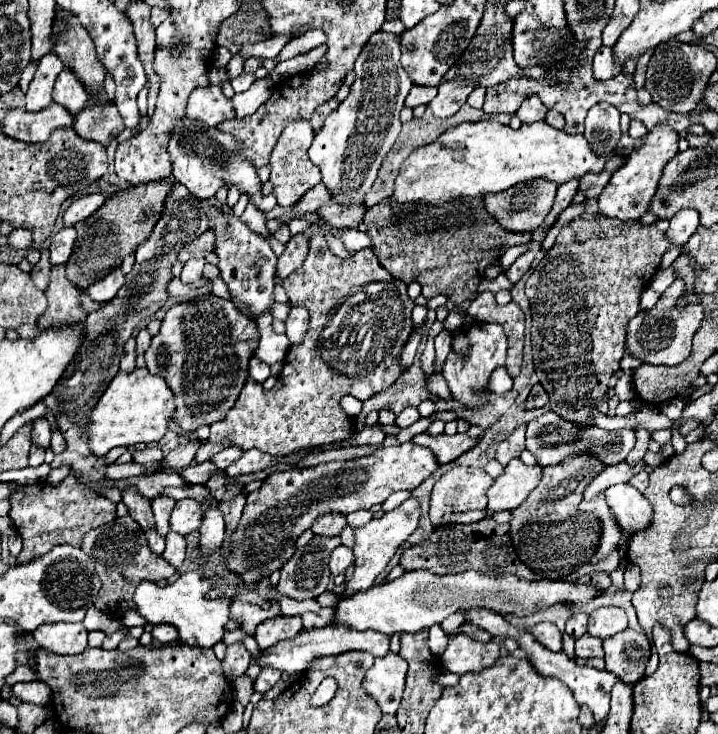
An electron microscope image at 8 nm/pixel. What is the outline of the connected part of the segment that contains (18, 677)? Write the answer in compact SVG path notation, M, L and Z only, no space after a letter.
M21 665L21 667L17 667L9 677L5 677L5 683L7 683L7 685L15 685L15 683L19 683L19 681L33 681L33 679L35 679L33 669L27 667L27 665Z

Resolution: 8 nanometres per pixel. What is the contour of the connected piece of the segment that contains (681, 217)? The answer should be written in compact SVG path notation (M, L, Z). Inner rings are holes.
M681 209L669 219L669 229L665 237L673 245L683 245L699 227L699 213L695 209Z

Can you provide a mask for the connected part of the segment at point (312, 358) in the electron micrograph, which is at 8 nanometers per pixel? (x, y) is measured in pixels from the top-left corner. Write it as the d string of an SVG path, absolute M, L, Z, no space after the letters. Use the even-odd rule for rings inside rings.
M313 235L313 237L309 239L309 255L307 255L305 263L303 263L293 275L289 275L289 277L283 281L283 287L285 287L287 297L289 297L289 301L291 301L293 305L301 305L301 307L305 307L305 309L309 311L311 323L309 323L309 331L307 331L307 335L305 335L305 341L303 341L301 345L297 345L295 351L289 351L289 353L287 353L285 361L283 361L283 371L281 371L281 375L277 377L277 385L275 385L275 387L269 389L269 391L265 391L262 384L252 379L247 380L247 383L245 383L241 390L239 399L237 399L237 403L235 403L235 407L227 413L227 417L225 417L223 421L217 421L217 423L211 425L211 437L209 437L209 441L221 441L223 437L229 437L231 443L237 445L237 447L241 447L243 451L255 447L255 449L259 449L259 451L263 451L263 453L269 453L269 455L287 455L287 453L297 451L297 449L301 449L301 447L317 447L317 445L325 445L325 443L333 443L333 441L345 441L345 439L349 439L356 431L355 428L353 428L354 421L350 420L350 417L339 407L339 399L345 397L345 395L353 395L353 397L365 401L365 399L373 397L375 393L385 391L387 387L391 387L393 381L397 381L397 379L401 377L401 373L405 371L403 365L401 365L401 351L403 351L403 345L407 343L409 333L411 333L411 329L413 329L413 321L411 321L413 303L411 303L409 297L407 297L407 285L405 285L403 281L393 279L393 277L379 265L379 261L377 261L377 257L373 255L371 249L361 249L361 251L357 251L355 255L351 255L349 259L341 259L341 257L337 257L337 255L333 255L333 253L329 251L329 247L327 247L323 235Z

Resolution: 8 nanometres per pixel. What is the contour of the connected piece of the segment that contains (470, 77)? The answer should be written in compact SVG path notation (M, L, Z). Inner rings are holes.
M489 5L489 9L485 9L485 17L477 29L477 35L473 37L473 41L469 43L469 47L465 49L465 53L459 57L459 61L443 75L441 83L439 83L439 93L433 101L427 103L427 107L433 111L433 115L437 117L451 117L459 111L459 107L467 101L469 93L477 87L495 87L499 83L509 81L511 77L531 77L531 79L539 79L539 69L521 69L515 61L513 61L513 53L511 53L511 29L513 29L513 21L507 19L503 15L503 5Z

